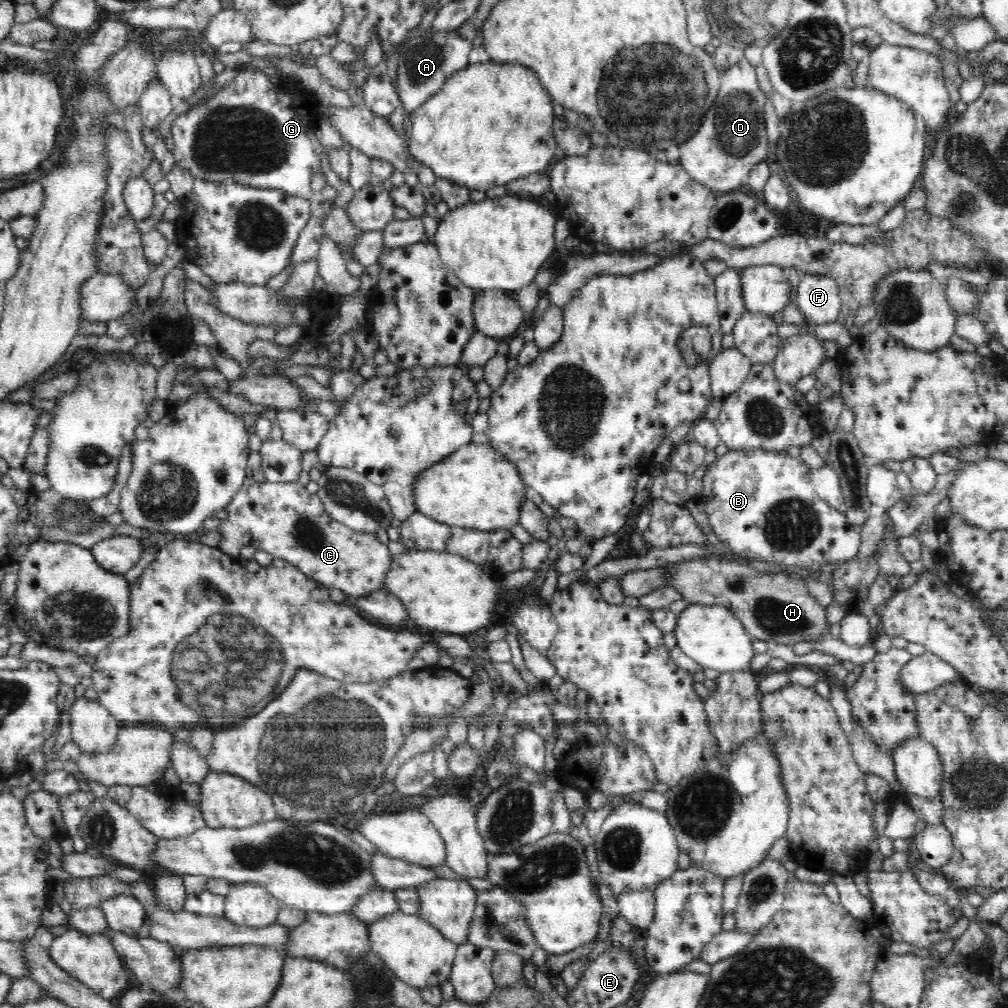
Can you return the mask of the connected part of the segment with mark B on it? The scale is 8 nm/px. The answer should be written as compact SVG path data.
M748 449L748 450L729 450L726 454L718 457L714 462L707 466L702 486L702 495L700 501L704 505L704 511L708 516L708 522L712 527L712 531L716 536L725 543L732 553L741 556L742 559L752 561L767 561L768 563L776 563L778 566L798 566L806 570L820 570L822 566L831 563L840 563L855 558L859 554L862 543L863 526L853 526L848 523L848 518L843 514L842 510L834 509L824 500L820 499L811 483L810 467L806 466L802 457L793 458L788 453L778 453L776 451L768 451L764 449Z

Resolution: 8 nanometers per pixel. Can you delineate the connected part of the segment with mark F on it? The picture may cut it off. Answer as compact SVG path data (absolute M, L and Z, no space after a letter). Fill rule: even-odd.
M805 274L800 278L796 306L801 312L813 323L836 321L842 308L838 284L822 274Z

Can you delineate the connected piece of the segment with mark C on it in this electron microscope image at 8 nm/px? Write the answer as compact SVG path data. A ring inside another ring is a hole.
M254 482L249 488L242 487L234 500L226 506L228 518L222 520L219 550L228 557L236 559L241 549L246 546L270 554L273 559L281 559L294 565L306 576L327 587L338 588L346 596L365 597L372 591L382 589L384 577L394 556L388 546L380 542L374 533L365 533L350 529L348 526L333 520L324 509L317 495L310 494L305 486L296 482Z

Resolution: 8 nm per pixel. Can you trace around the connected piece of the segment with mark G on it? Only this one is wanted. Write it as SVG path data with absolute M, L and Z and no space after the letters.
M244 70L244 72L238 72L230 84L227 84L220 90L217 90L216 93L214 93L209 99L199 101L199 103L198 101L195 101L195 103L192 101L188 111L180 114L180 116L176 116L176 120L172 123L171 137L174 141L174 150L172 150L171 154L174 157L174 166L188 170L195 179L200 178L206 182L224 182L225 180L233 180L234 182L239 182L244 186L254 186L256 188L265 189L280 189L285 193L290 193L291 195L308 199L313 205L328 202L328 200L334 200L336 196L338 196L338 192L332 186L326 184L321 191L314 191L310 187L310 178L312 178L312 175L316 174L316 172L322 172L320 167L320 155L325 151L325 148L320 144L318 138L316 138L317 124L322 117L322 114L319 112L321 102L318 101L318 98L316 98L313 93L299 88L300 83L296 78L291 78L289 80L274 87L272 80L270 80L270 78L264 74L262 70Z

